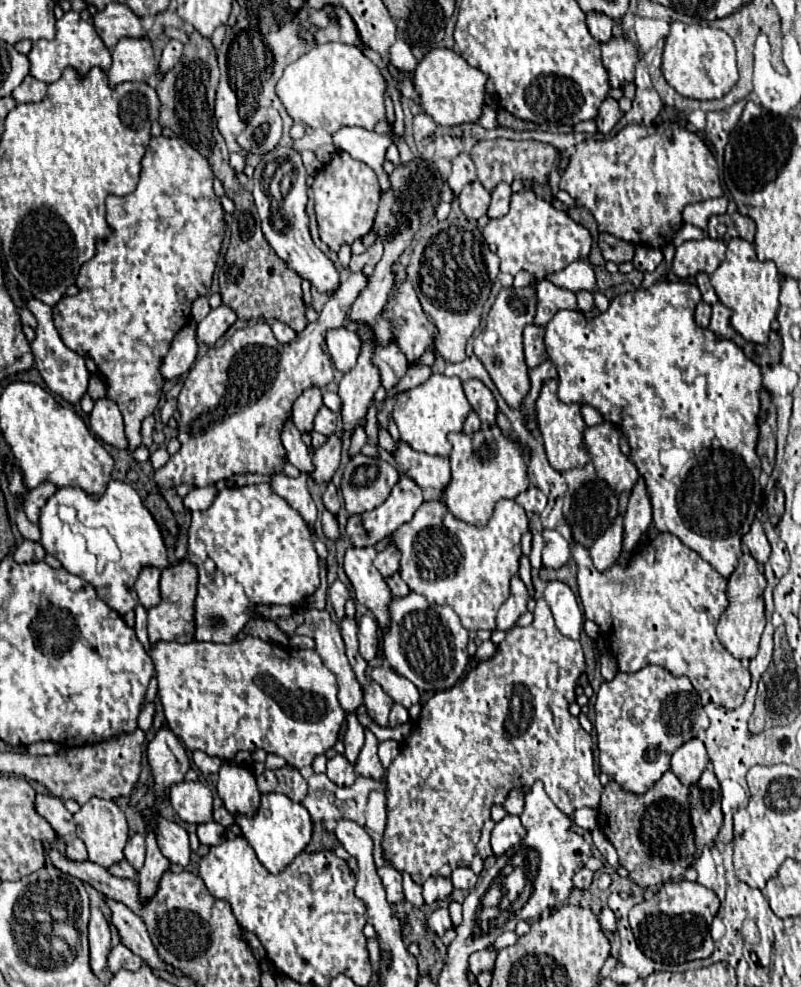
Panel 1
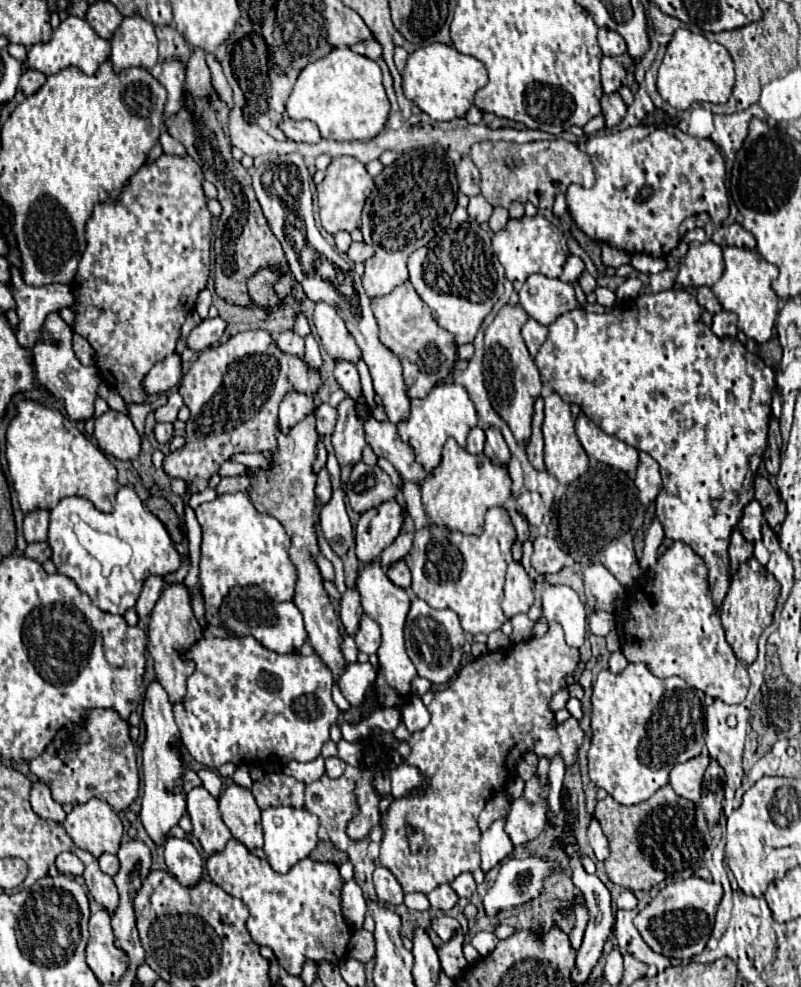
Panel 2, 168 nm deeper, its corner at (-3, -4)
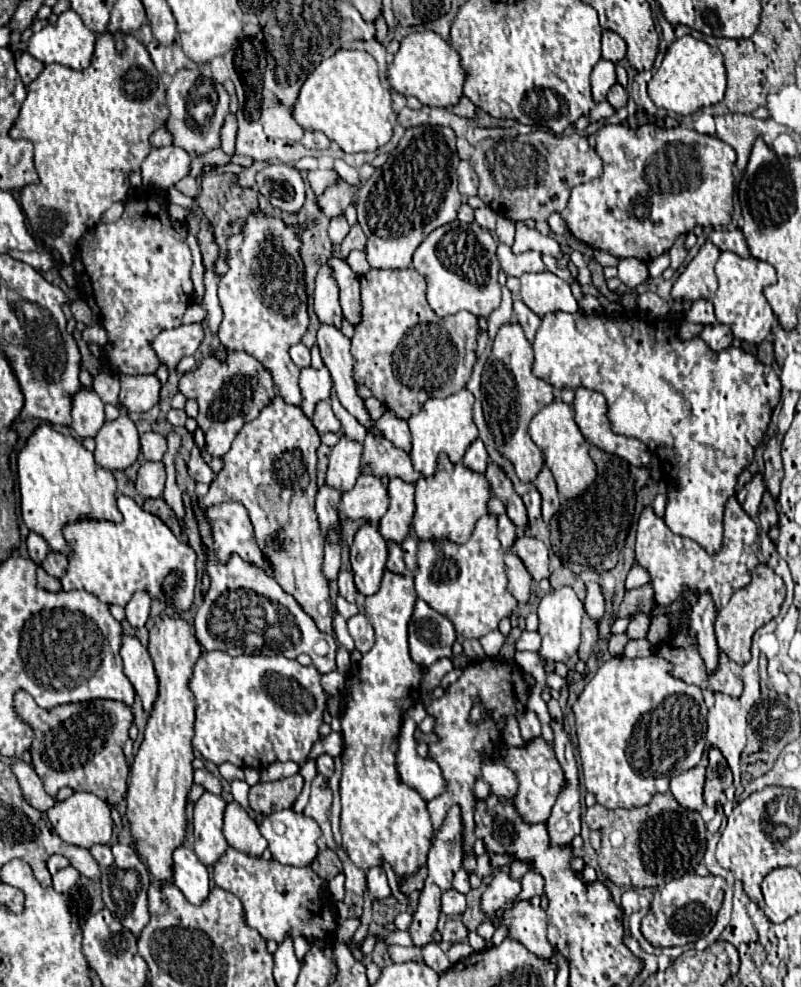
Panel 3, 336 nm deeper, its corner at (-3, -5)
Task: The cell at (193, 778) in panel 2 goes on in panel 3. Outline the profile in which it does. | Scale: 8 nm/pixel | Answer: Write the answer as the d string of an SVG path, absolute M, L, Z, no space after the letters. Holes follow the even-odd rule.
M205 768L195 770L193 778L195 784L203 786L205 790L210 791L210 793L216 793L216 795L221 794L222 787L220 787L218 779L216 779L216 777Z

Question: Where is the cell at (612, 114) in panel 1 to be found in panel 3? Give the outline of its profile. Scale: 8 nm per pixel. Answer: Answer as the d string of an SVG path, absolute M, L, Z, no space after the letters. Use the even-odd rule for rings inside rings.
M616 83L616 85L610 89L608 103L618 111L618 109L626 107L626 101L628 101L628 93L626 93L626 89L624 89L622 85L618 85L618 83Z

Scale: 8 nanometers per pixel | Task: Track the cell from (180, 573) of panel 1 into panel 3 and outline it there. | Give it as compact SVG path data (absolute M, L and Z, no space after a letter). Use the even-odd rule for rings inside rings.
M166 615L150 629L150 643L148 643L150 657L154 661L154 669L158 675L158 703L154 703L154 711L148 717L148 725L144 731L144 741L140 751L136 753L132 765L132 781L128 787L126 803L128 803L128 819L132 825L132 835L136 839L136 851L148 865L148 871L158 881L172 879L172 851L184 841L186 833L186 795L192 787L192 737L194 737L194 695L188 689L188 681L192 675L192 667L202 653L202 645L192 633L192 625L182 619L180 615Z

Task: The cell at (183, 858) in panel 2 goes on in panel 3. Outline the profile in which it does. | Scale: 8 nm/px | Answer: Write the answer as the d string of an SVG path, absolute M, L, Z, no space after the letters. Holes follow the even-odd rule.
M186 845L176 847L172 853L172 859L174 859L174 865L172 865L174 885L184 893L184 897L190 903L200 905L208 897L208 887L210 887L206 865Z

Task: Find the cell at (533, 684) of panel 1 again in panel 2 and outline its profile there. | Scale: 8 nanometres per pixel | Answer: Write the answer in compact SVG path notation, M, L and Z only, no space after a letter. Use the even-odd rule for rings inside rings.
M552 622L546 636L530 638L526 642L518 642L472 660L458 670L456 678L450 680L448 688L436 692L434 700L428 704L432 720L424 730L412 734L408 742L412 754L406 758L408 764L418 766L426 774L426 778L430 780L430 788L424 796L394 800L382 824L384 838L380 844L380 864L396 876L404 894L430 894L430 890L440 884L452 882L458 874L474 872L480 868L480 830L476 820L484 810L486 800L502 792L516 778L516 764L526 750L534 750L538 756L548 758L552 758L554 754L562 754L566 766L576 760L576 752L584 738L584 732L580 730L576 718L568 718L558 728L552 728L550 722L554 718L554 712L548 710L548 700L554 696L556 690L566 686L566 676L574 674L578 662L578 648L570 648L564 642L562 628ZM408 826L416 826L424 832L426 840L418 854L410 852L406 840Z

